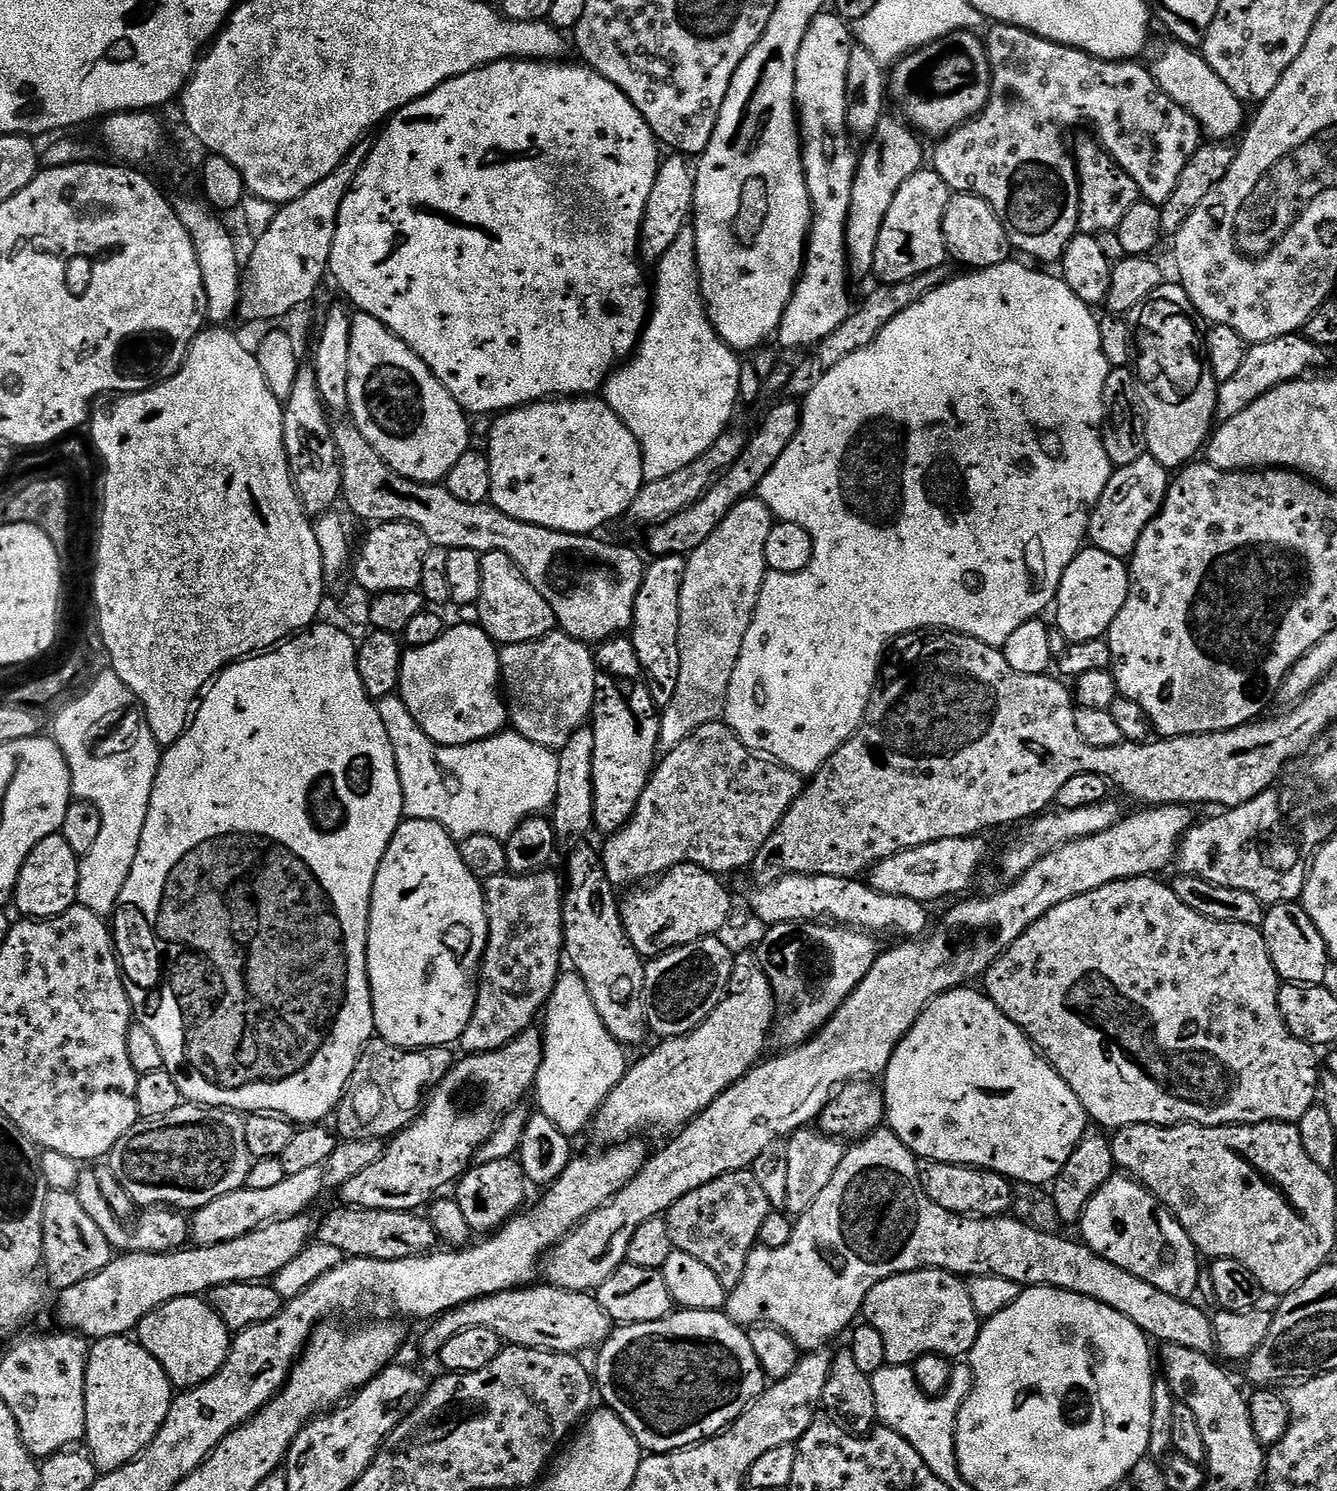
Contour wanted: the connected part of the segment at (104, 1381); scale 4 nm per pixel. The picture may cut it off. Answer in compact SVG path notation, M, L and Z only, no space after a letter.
M131 1335L95 1341L88 1350L86 1374L86 1430L83 1443L97 1473L126 1466L150 1446L174 1399L166 1370Z

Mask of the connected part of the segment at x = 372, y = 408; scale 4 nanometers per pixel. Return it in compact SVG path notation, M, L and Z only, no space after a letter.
M357 311L352 316L350 326L350 402L348 403L351 423L374 446L378 458L390 466L402 478L410 478L419 484L440 484L447 481L450 470L458 463L458 458L469 451L468 444L468 420L464 409L458 406L456 399L438 382L438 378L378 318L370 314Z

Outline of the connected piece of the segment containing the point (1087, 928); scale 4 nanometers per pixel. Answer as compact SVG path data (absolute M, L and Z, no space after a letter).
M1135 876L1129 880L1110 882L1098 890L1070 898L1054 910L1042 914L1001 954L982 977L983 991L1027 1034L1052 1064L1052 1068L1074 1090L1089 1121L1101 1129L1119 1130L1131 1124L1202 1124L1205 1128L1222 1128L1233 1124L1291 1124L1298 1122L1306 1110L1318 1100L1321 1069L1316 1068L1317 1049L1294 1038L1278 1010L1278 994L1282 981L1270 962L1264 934L1260 928L1242 926L1238 922L1218 922L1198 914L1178 899L1178 894L1160 878Z

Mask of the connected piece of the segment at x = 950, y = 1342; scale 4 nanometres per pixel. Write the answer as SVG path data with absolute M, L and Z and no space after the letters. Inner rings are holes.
M945 1268L899 1272L878 1282L866 1294L862 1316L882 1334L888 1363L909 1366L924 1355L967 1357L982 1327L982 1317L974 1310L967 1283Z

